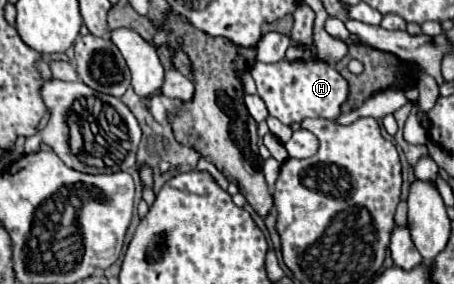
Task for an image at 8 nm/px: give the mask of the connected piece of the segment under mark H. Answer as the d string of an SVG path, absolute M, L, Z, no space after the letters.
M281 59L277 63L255 63L251 75L257 83L257 95L263 99L269 115L277 117L281 123L301 123L307 117L325 117L337 121L343 113L341 105L349 97L349 83L341 73L321 59L313 61L289 61Z

